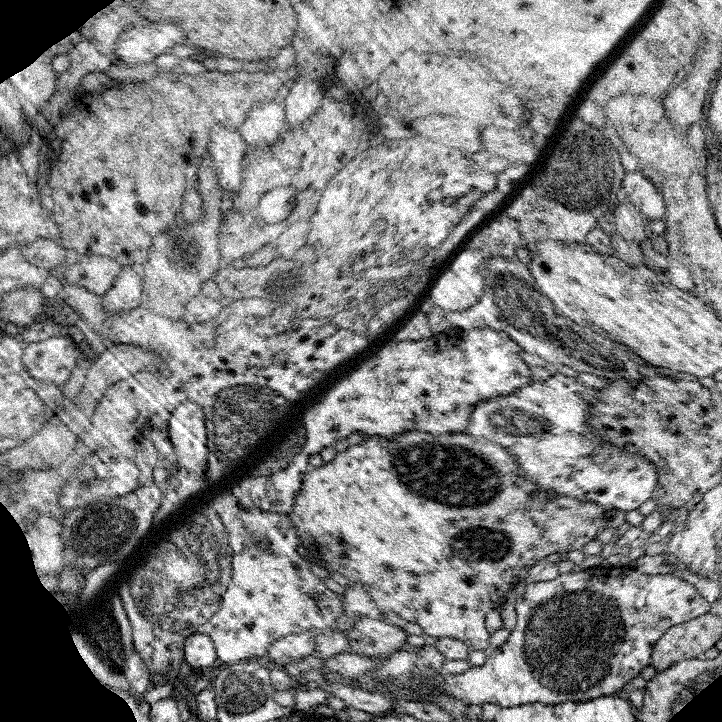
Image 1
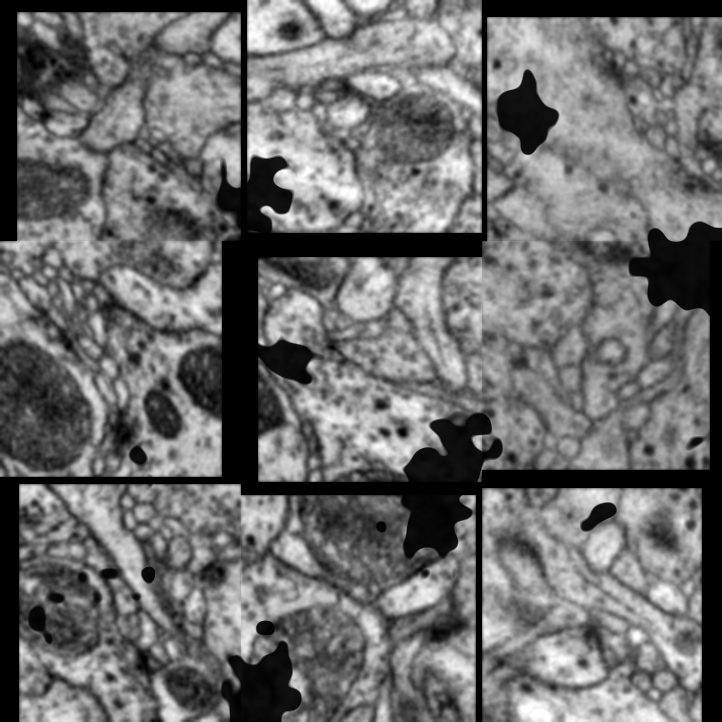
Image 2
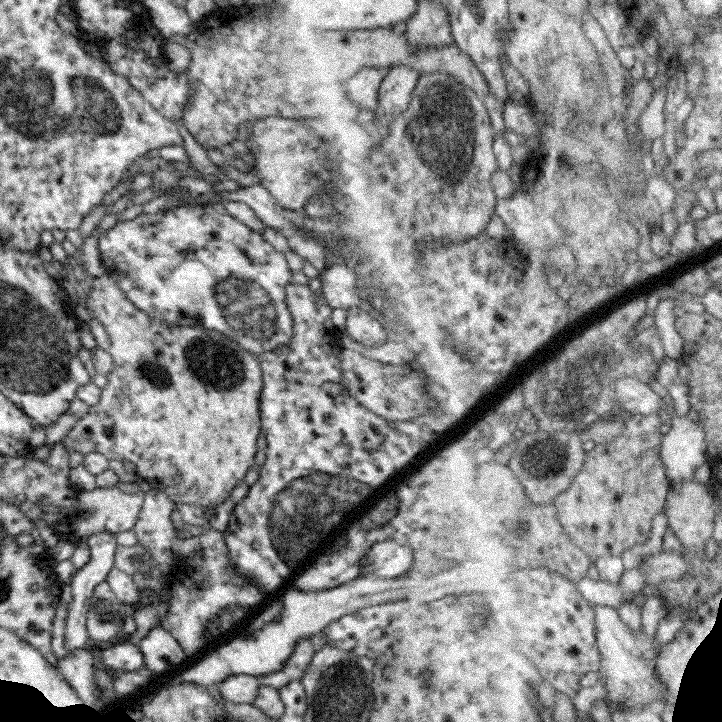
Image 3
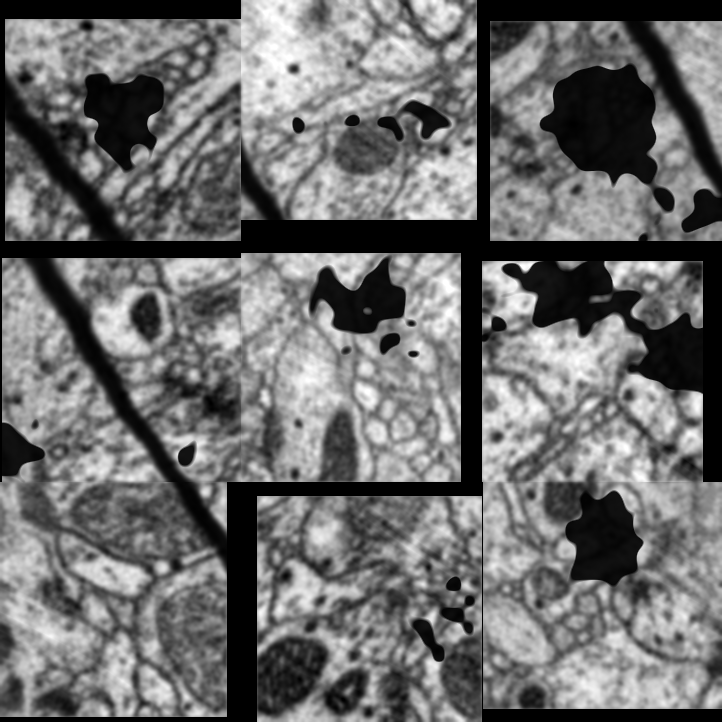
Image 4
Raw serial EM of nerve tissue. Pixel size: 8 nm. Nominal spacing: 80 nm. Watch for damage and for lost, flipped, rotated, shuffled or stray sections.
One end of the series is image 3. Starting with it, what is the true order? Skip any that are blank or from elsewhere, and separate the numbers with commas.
3, 1, 2, 4

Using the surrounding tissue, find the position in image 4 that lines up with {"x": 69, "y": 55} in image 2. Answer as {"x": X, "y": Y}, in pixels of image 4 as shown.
{"x": 691, "y": 304}

